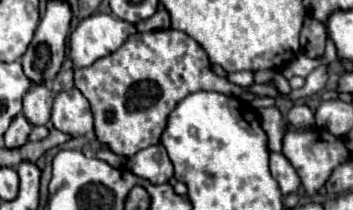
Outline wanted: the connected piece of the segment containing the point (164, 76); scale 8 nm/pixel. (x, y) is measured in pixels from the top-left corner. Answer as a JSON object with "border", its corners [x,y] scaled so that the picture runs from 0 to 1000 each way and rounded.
{"border":[[[484,133],[411,162],[388,152],[314,267],[286,276],[246,324],[212,324],[212,410],[258,495],[275,667],[354,752],[377,752],[394,714],[450,686],[473,543],[530,448],[609,429],[643,457],[683,457],[703,433],[734,457],[796,462],[762,395],[720,395],[688,419],[603,352],[575,229],[524,152]]]}

